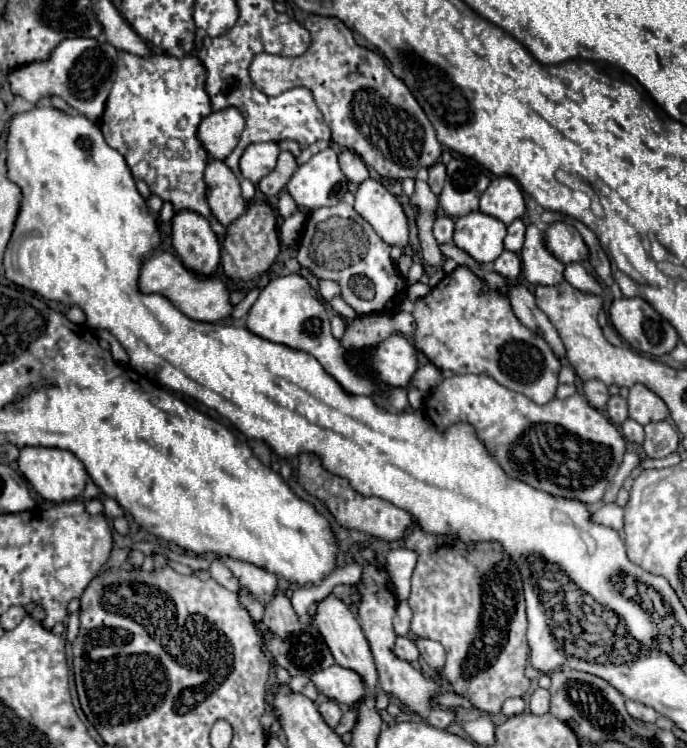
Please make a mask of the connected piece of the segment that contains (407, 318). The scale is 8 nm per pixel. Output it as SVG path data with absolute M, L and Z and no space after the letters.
M398 312L394 318L386 314L356 316L350 320L346 334L342 336L344 348L368 348L380 344L392 332L402 332L404 336L414 336L414 316L410 312Z

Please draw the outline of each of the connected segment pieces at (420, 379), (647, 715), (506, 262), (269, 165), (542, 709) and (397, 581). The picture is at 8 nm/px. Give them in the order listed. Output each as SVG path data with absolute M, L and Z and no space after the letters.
M428 362L426 366L420 366L420 368L416 370L416 374L414 374L414 378L412 378L412 384L414 384L416 388L420 388L420 390L432 390L432 388L438 386L442 380L444 380L442 370Z
M626 700L626 710L632 718L640 720L640 722L656 722L658 718L658 712L640 704L640 702L634 702L634 700Z
M504 250L492 264L492 268L502 274L504 278L510 278L510 280L516 280L518 274L520 274L520 258L516 252L510 252L510 250Z
M250 144L240 160L240 172L250 182L258 184L274 166L280 154L278 144Z
M536 688L530 698L530 712L536 716L550 712L550 692L546 688Z
M390 550L386 556L386 570L390 574L390 582L394 584L398 600L406 600L410 594L410 576L416 568L418 552L414 550Z

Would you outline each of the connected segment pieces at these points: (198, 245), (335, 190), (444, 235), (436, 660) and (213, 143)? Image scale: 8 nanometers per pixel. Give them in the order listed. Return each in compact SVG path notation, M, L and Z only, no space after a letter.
M190 210L176 212L172 218L172 244L184 266L204 276L216 274L220 242L204 216Z
M326 148L318 154L314 154L306 164L298 166L298 170L290 178L286 190L298 206L306 206L308 210L316 210L322 206L336 206L342 200L342 196L348 192L348 180L338 166L338 154L332 148Z
M438 216L434 220L434 238L442 244L442 242L452 242L452 234L454 234L454 220L450 216Z
M418 638L416 646L420 650L420 656L424 658L424 662L430 668L436 668L436 670L442 668L442 664L444 664L444 648L442 648L442 644L438 644L436 640L430 640L430 638Z
M238 108L212 112L198 128L198 140L214 160L224 160L238 144L244 130L244 118Z

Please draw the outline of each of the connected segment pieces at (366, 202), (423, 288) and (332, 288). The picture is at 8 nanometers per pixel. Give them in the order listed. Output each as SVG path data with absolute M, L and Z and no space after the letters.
M368 178L358 186L354 210L390 246L408 244L408 218L402 204L380 180Z
M414 282L408 286L408 292L406 292L406 298L410 302L414 300L420 300L422 296L426 296L426 292L430 292L430 286L428 284L422 284L422 282Z
M320 280L320 294L330 302L334 296L340 296L340 286L334 280Z

